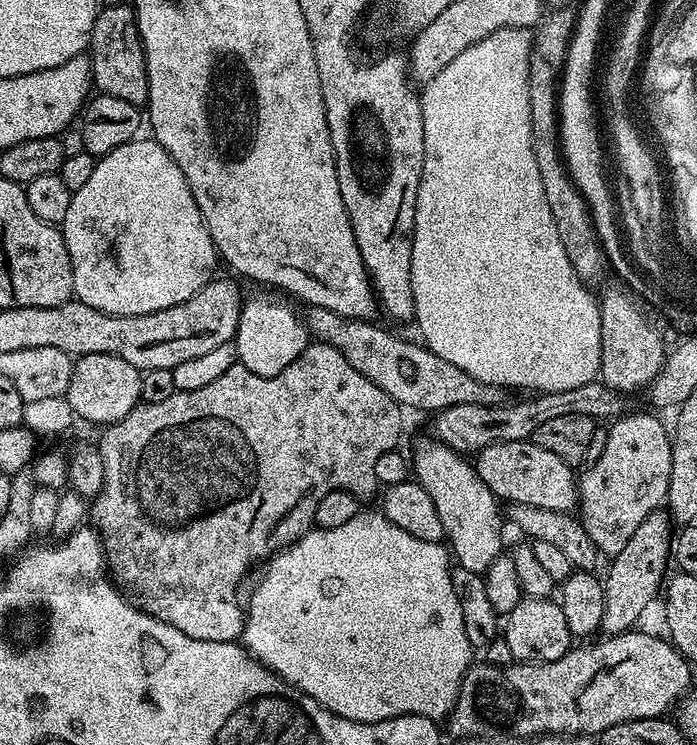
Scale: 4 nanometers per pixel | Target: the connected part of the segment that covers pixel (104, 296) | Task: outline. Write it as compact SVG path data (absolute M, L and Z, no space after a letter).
M137 138L118 146L118 150L110 150L110 154L99 157L94 166L94 174L83 184L82 190L73 192L70 198L70 210L66 210L66 218L62 225L66 250L72 259L72 273L74 274L74 286L72 287L75 299L80 300L86 306L94 306L94 310L102 310L106 314L118 314L119 316L133 316L134 314L150 314L158 310L166 310L170 306L178 306L186 302L202 286L213 279L212 272L218 265L218 253L214 242L210 238L210 230L206 230L206 222L198 210L198 202L194 202L194 194L190 194L190 186L178 170L174 158L162 150L162 146L155 138Z

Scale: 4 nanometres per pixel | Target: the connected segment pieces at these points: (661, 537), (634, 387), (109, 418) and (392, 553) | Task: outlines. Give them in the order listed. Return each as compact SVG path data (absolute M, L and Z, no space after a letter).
M664 510L651 512L634 530L630 542L618 550L616 556L611 557L608 568L608 576L603 577L604 597L606 606L602 614L600 632L605 637L617 636L623 632L631 632L637 627L640 615L652 604L652 599L656 595L661 595L662 589L666 584L668 564L670 568L670 557L674 552L674 525L669 513Z
M608 288L599 293L600 325L602 326L602 354L599 379L617 394L647 389L662 370L666 347L657 340L652 328L644 324L644 315L627 291Z
M86 354L72 365L66 399L73 417L80 419L81 416L92 424L107 426L126 418L141 403L142 382L140 369L130 366L123 358L114 358L114 354Z
M361 510L343 526L313 527L295 544L285 548L283 552L275 553L264 566L264 573L261 574L252 597L249 600L247 597L246 600L242 644L247 648L252 659L265 664L286 683L305 692L307 696L313 696L322 707L337 712L347 720L360 720L363 724L373 724L395 716L429 716L431 720L440 722L447 717L454 706L456 695L460 693L460 683L464 680L464 674L473 663L474 649L466 638L466 626L462 626L462 606L452 585L450 552L443 543L435 544L426 542L422 538L414 538L414 534L406 534L406 530L394 526L394 522L387 520L379 511Z

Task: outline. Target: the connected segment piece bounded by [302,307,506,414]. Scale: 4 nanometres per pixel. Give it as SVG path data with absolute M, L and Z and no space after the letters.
M309 307L307 311L302 319L308 325L311 339L334 346L334 350L338 350L338 354L342 354L342 358L358 370L358 374L370 378L374 386L386 390L386 394L390 394L390 398L405 409L421 408L424 412L435 414L450 406L500 406L505 403L505 389L494 384L483 384L478 378L466 374L466 370L458 370L456 364L446 362L446 358L438 358L438 354L431 352L423 343L411 344L384 328L378 328L374 322L351 320L325 308Z

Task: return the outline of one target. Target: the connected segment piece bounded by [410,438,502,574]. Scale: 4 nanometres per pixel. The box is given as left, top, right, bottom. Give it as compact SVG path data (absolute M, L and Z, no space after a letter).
M429 438L429 440L417 442L416 453L410 456L410 468L414 473L416 483L422 485L426 494L430 494L430 499L434 501L434 507L438 510L438 518L442 518L444 540L454 557L455 563L466 570L474 570L483 574L502 555L502 548L500 548L502 508L500 512L499 507L501 505L498 503L497 496L486 488L485 482L482 482L482 479L476 473L475 463L456 452L449 444L444 444L435 438Z

